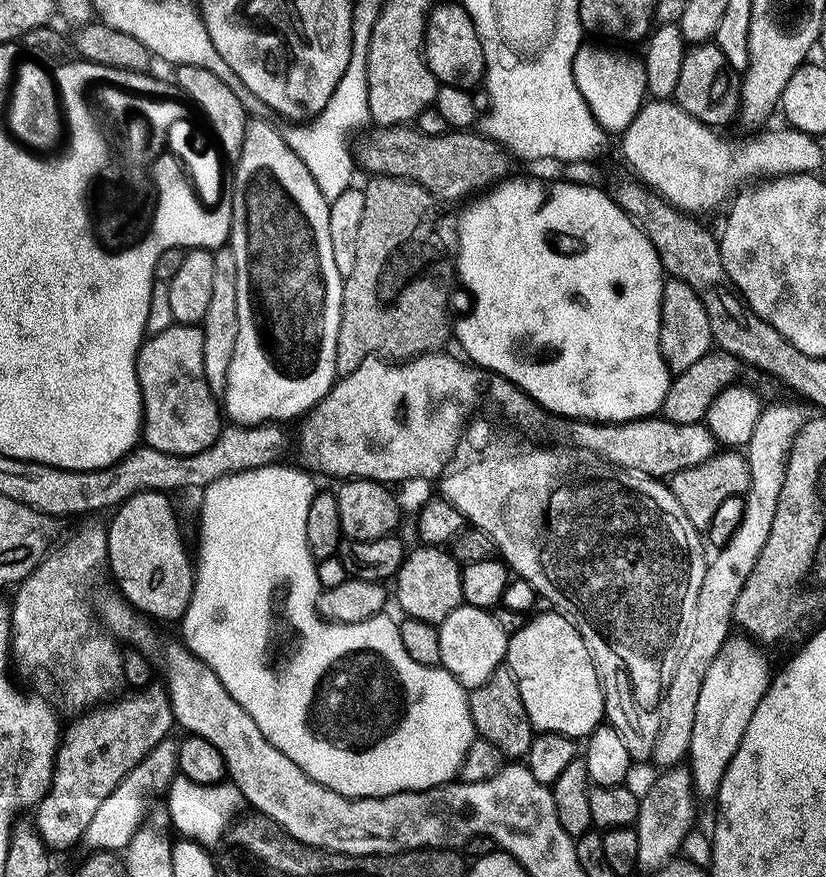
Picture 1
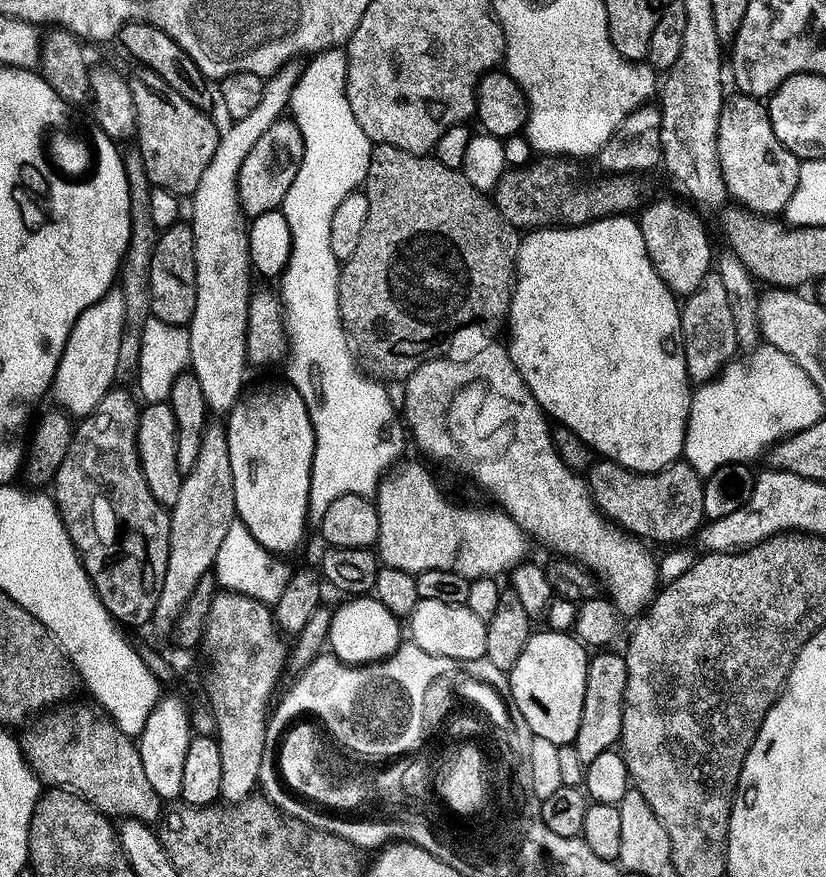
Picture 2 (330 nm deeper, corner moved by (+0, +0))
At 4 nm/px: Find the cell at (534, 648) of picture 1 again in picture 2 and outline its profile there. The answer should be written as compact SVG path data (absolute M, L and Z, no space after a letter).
M533 631L528 637L522 654L518 654L518 662L514 662L508 673L510 700L533 737L546 738L557 745L571 745L582 716L590 652L575 635L543 631Z

